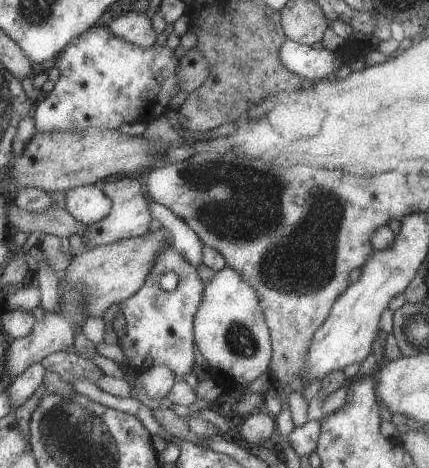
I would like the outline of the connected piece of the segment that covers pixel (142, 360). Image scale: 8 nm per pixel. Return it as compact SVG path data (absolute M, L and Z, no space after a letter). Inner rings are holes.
M169 245L162 254L159 254L144 286L141 286L140 290L130 298L119 302L120 310L126 319L126 335L121 344L126 360L122 366L126 366L129 373L141 373L153 366L167 366L178 379L182 379L183 376L192 372L194 348L196 348L194 347L193 324L196 311L202 302L204 289L205 282L198 277L195 266L190 264L172 245ZM167 272L175 272L178 276L178 284L172 291L165 291L160 287L160 278Z

